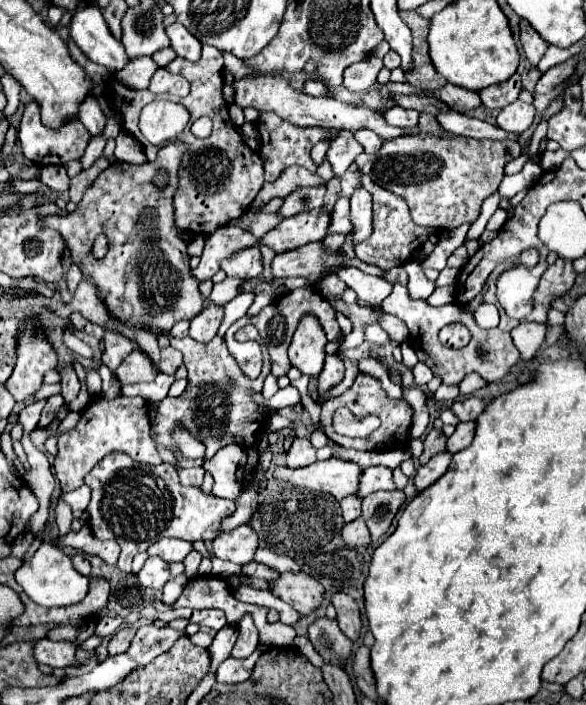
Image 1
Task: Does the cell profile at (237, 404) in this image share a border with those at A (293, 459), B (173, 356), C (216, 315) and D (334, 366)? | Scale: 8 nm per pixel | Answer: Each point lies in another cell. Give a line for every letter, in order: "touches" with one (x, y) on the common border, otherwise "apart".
A: apart
B: touches (180, 352)
C: touches (200, 341)
D: apart

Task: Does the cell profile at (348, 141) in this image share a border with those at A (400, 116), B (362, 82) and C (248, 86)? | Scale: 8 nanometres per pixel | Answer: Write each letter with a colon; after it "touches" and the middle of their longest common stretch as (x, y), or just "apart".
A: apart
B: apart
C: touches (347, 129)

